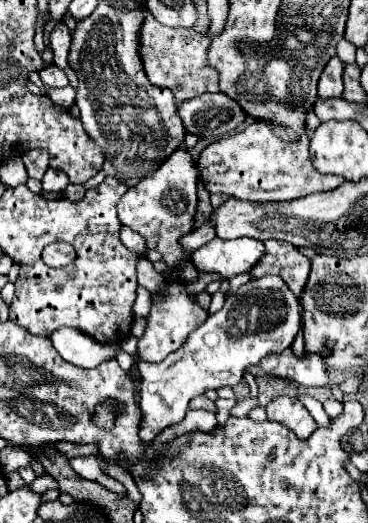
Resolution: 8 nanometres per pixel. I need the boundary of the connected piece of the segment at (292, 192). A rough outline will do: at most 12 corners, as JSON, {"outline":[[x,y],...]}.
{"outline":[[256,121],[198,157],[208,193],[290,201],[332,191],[308,135],[280,141]]}

